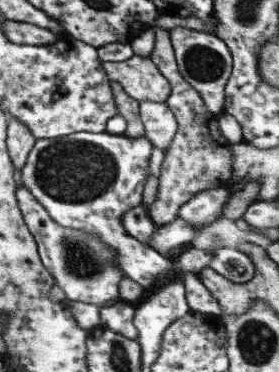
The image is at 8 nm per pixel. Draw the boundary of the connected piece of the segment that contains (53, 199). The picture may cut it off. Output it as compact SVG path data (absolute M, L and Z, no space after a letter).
M116 113L107 120L105 132L102 133L78 132L54 139L35 139L21 167L21 185L32 194L56 225L91 233L104 245L113 249L115 263L124 277L139 283L144 289L170 278L183 277L186 272L197 273L202 266L208 266L217 271L222 277L228 278L228 281L237 284L246 283L253 276L254 264L244 252L236 248L221 247L205 250L192 247L184 251L179 260L171 260L126 233L121 217L128 209L142 205L142 192L149 173L149 157L153 145L150 142L151 139L146 139L144 136L124 136L126 123L120 114Z

